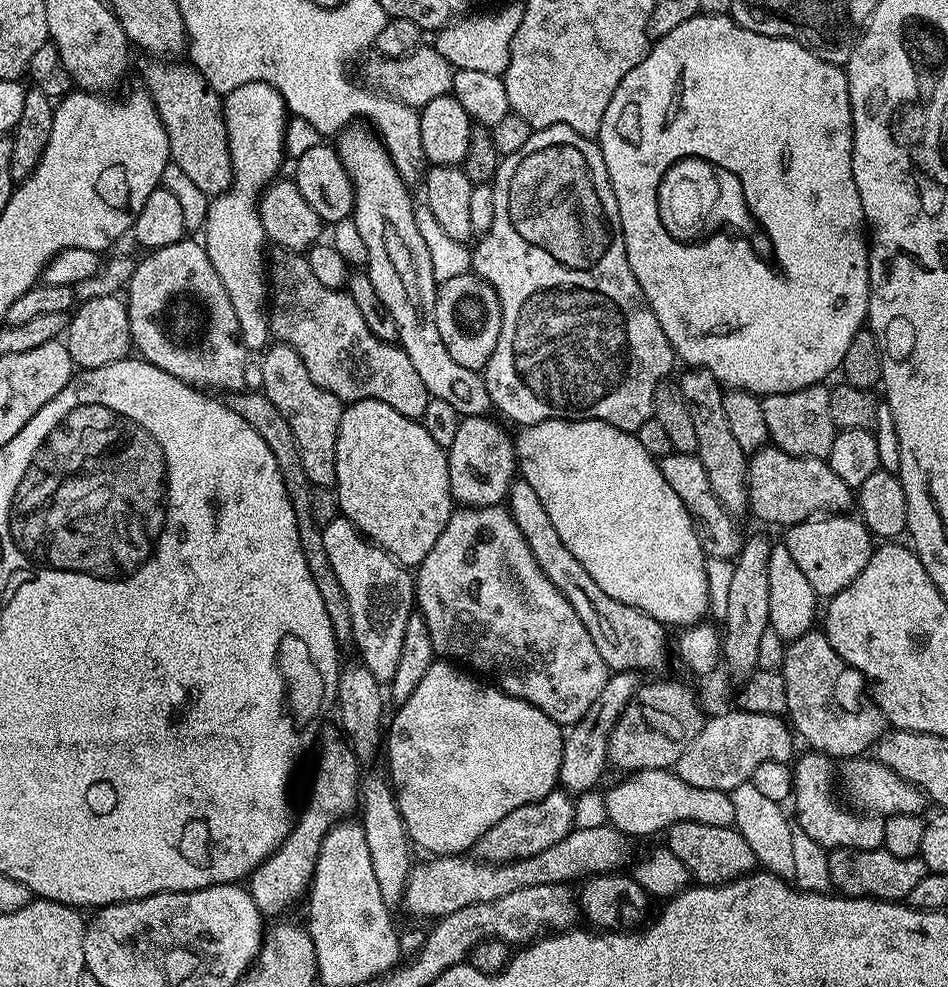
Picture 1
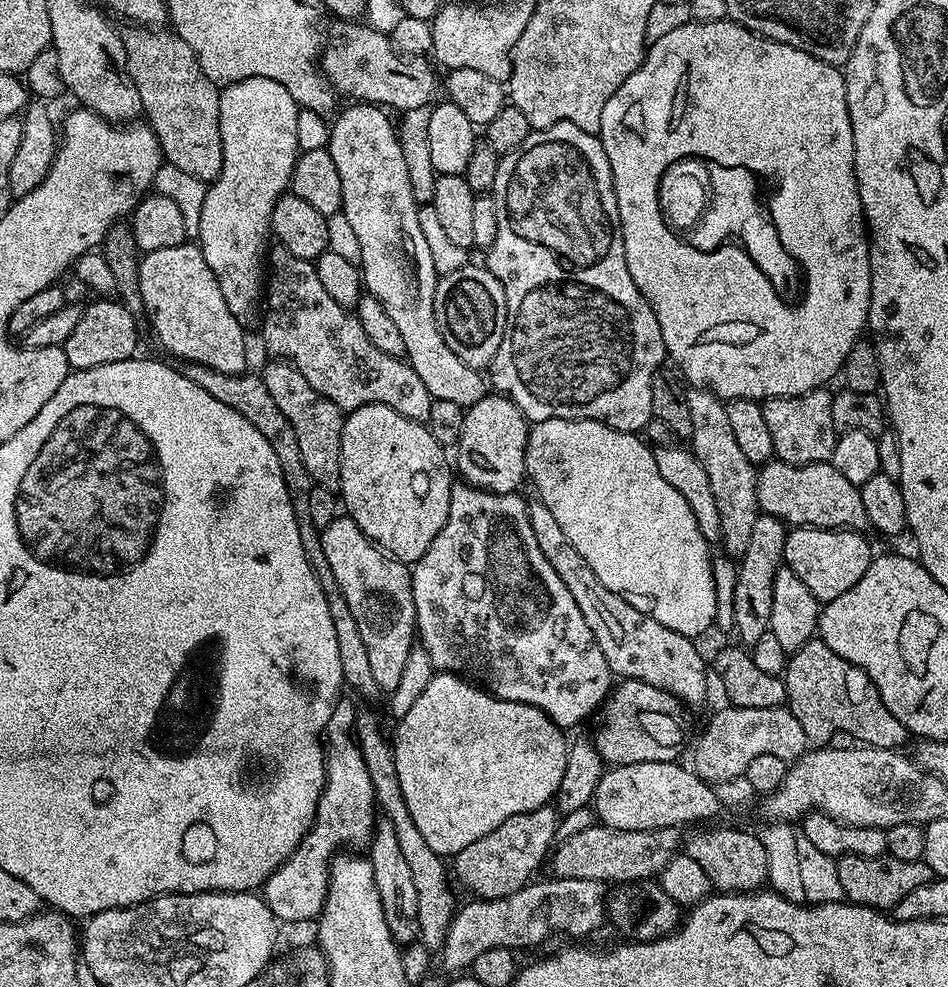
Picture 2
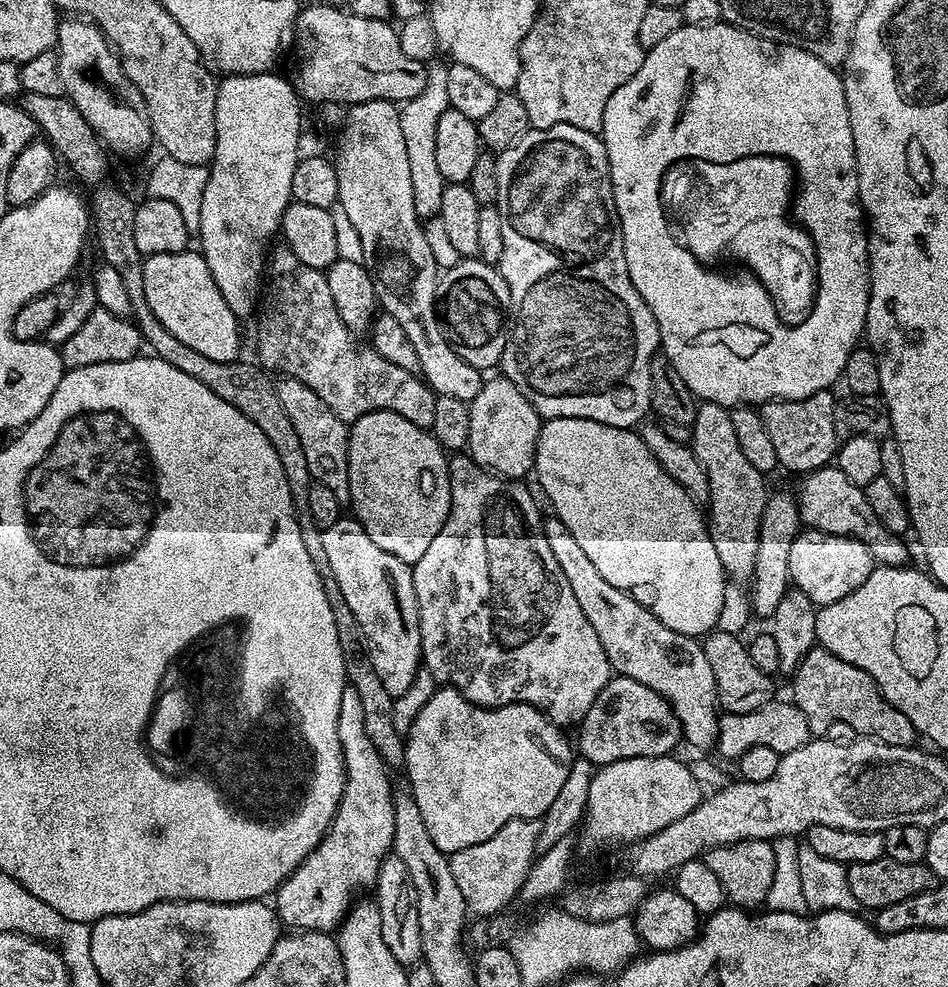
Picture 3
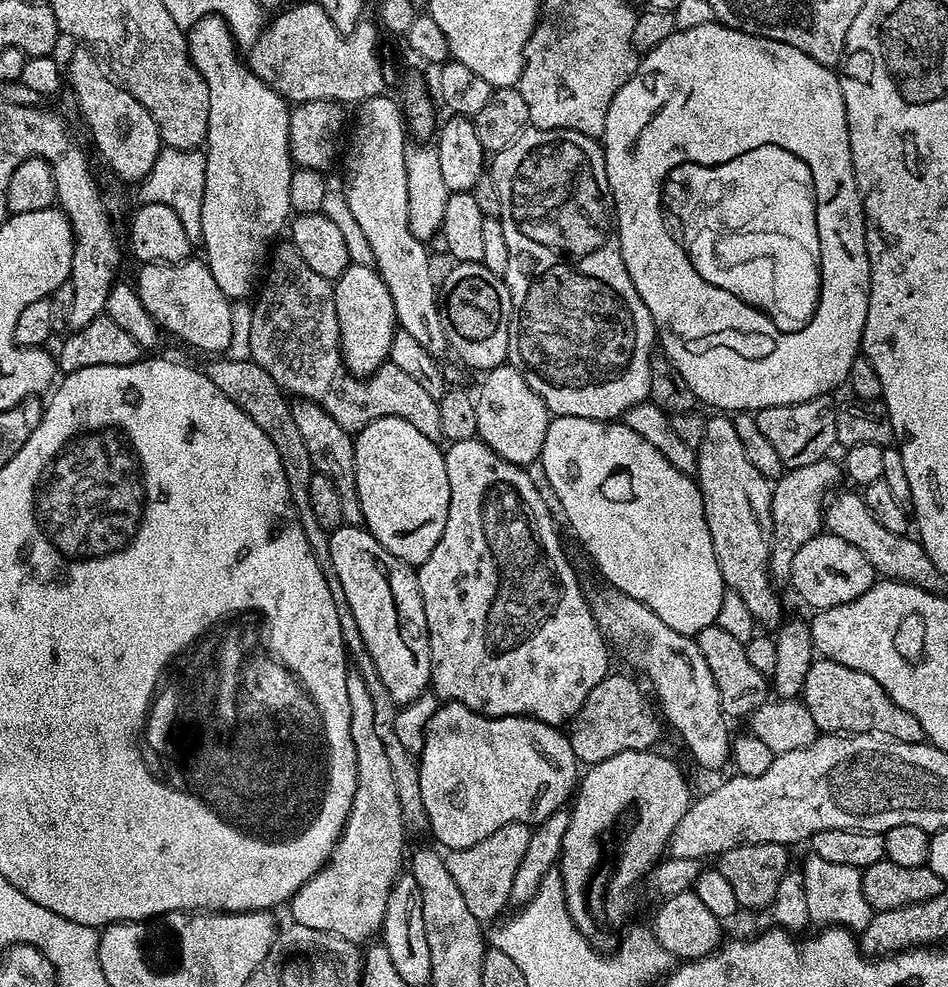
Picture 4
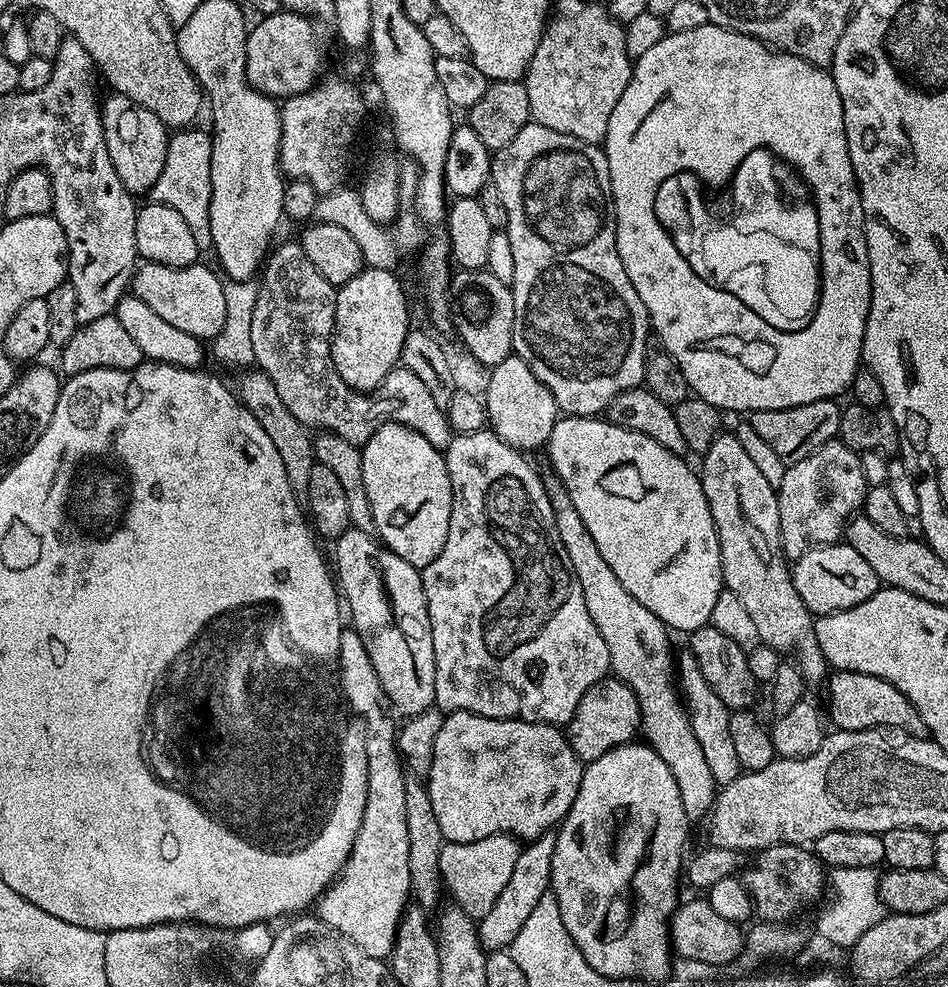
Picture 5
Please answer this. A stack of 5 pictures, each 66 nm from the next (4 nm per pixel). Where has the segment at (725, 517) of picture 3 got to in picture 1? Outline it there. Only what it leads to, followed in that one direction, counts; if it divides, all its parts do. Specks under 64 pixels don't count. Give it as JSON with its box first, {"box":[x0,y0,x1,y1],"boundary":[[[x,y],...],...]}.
{"box":[678,367,748,518],"boundary":[[[689,367],[688,372],[678,376],[682,390],[682,398],[686,398],[686,406],[690,406],[690,418],[694,422],[694,434],[698,434],[698,446],[695,455],[699,456],[706,470],[706,478],[710,478],[710,486],[722,502],[722,506],[733,518],[740,518],[748,507],[748,456],[738,446],[730,426],[726,423],[726,414],[722,411],[722,398],[725,389],[719,380],[705,368]]]}

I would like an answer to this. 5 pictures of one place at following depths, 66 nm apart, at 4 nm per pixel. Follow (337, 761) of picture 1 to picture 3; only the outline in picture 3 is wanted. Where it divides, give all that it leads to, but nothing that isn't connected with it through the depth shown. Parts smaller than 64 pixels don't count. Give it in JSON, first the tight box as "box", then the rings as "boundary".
{"box":[274,688,394,933],"boundary":[[[341,688],[340,705],[334,719],[337,744],[344,759],[342,798],[319,846],[280,883],[274,893],[277,917],[281,925],[288,927],[289,924],[292,930],[331,933],[339,929],[357,899],[356,892],[375,885],[382,862],[392,852],[394,784],[388,781],[389,769],[374,742],[370,742],[370,734],[366,734],[362,701],[352,688]]]}

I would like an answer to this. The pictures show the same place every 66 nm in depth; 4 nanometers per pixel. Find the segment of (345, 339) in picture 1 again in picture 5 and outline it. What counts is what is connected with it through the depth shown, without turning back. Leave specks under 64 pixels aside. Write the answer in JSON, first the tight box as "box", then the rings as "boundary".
{"box":[250,242,454,450],"boundary":[[[298,242],[280,244],[271,249],[265,259],[262,275],[258,280],[256,301],[254,302],[254,319],[250,325],[250,338],[254,342],[255,367],[265,372],[278,390],[278,398],[286,405],[286,410],[298,418],[305,428],[320,432],[333,432],[346,442],[362,446],[383,424],[404,424],[413,428],[430,446],[444,450],[451,442],[454,431],[448,421],[445,409],[430,398],[430,390],[422,383],[418,374],[403,370],[394,370],[378,388],[371,392],[356,392],[338,374],[332,361],[332,327],[336,321],[336,288],[314,270],[314,262],[306,258],[306,250]]]}

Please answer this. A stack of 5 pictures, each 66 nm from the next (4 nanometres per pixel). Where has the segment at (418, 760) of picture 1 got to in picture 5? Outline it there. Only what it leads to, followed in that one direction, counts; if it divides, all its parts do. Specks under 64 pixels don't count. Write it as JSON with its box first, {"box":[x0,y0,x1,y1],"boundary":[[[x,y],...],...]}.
{"box":[426,712,584,843],"boundary":[[[450,712],[434,740],[434,762],[426,783],[447,843],[478,842],[478,838],[501,834],[527,842],[564,819],[574,806],[584,769],[559,727]]]}

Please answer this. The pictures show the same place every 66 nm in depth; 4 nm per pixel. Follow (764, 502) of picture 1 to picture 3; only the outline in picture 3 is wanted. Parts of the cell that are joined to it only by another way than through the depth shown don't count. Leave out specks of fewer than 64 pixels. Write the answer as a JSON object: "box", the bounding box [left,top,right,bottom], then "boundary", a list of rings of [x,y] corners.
{"box":[798,466,909,567],"boundary":[[[835,466],[817,468],[803,477],[798,495],[798,507],[801,521],[811,531],[821,532],[827,536],[849,536],[851,540],[862,542],[870,550],[873,561],[880,566],[905,567],[909,563],[908,548],[901,537],[894,535],[874,514],[870,502],[866,502],[863,488],[854,486],[846,474]]]}

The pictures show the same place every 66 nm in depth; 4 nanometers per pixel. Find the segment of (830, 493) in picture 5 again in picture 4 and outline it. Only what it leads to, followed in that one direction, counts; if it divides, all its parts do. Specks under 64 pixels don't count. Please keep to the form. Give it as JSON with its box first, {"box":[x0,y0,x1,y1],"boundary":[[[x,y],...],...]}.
{"box":[768,458,842,577],"boundary":[[[825,458],[810,462],[810,466],[789,468],[772,484],[772,552],[768,555],[768,567],[773,577],[791,577],[794,554],[798,554],[806,542],[821,535],[826,501],[840,478],[842,480],[841,465]]]}

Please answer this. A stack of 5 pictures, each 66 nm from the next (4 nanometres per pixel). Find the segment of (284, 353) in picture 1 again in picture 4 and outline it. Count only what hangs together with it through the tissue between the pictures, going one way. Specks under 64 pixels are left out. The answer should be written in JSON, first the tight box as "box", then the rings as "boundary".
{"box":[291,398,363,525],"boundary":[[[299,398],[291,401],[294,422],[298,426],[302,439],[306,441],[306,450],[310,454],[310,462],[313,469],[319,475],[330,478],[334,482],[334,490],[338,490],[338,498],[342,502],[342,514],[344,523],[363,525],[362,506],[358,502],[358,486],[354,478],[354,446],[356,441],[353,433],[348,432],[326,410],[322,410],[320,404]]]}

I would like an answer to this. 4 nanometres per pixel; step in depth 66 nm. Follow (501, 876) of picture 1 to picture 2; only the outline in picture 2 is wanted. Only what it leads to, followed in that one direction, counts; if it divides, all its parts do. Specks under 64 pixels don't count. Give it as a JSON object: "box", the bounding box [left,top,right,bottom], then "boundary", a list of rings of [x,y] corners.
{"box":[550,826,682,886],"boundary":[[[593,826],[582,830],[582,834],[574,834],[574,838],[559,841],[550,854],[552,862],[551,875],[555,879],[586,878],[594,882],[602,882],[605,886],[623,886],[635,884],[642,880],[652,880],[659,877],[660,872],[674,858],[682,848],[682,835],[679,827],[656,828],[654,830],[622,830],[605,826]]]}

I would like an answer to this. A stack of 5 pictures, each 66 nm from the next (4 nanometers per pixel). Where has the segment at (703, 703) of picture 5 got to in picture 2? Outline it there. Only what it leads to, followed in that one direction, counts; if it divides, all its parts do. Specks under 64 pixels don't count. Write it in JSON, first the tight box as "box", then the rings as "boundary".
{"box":[528,503,708,706],"boundary":[[[529,503],[528,513],[530,526],[534,526],[534,538],[538,538],[538,546],[542,546],[542,554],[546,554],[550,566],[558,570],[558,578],[566,582],[566,590],[574,594],[574,602],[578,602],[578,610],[582,610],[582,618],[586,618],[586,626],[590,626],[590,634],[594,634],[613,677],[641,680],[650,686],[658,686],[658,690],[677,696],[685,706],[702,703],[708,696],[708,672],[704,669],[699,650],[692,645],[695,643],[689,637],[662,626],[662,622],[643,612],[635,603],[602,586],[586,558],[582,558],[582,554],[569,544],[566,534],[562,534],[562,526],[558,526],[554,514],[550,514],[544,504]]]}

